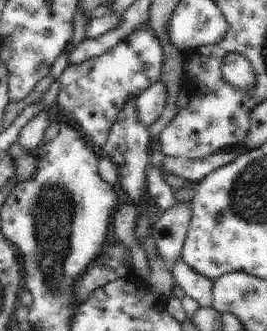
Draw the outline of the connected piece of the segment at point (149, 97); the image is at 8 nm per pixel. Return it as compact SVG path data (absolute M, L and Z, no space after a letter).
M158 80L134 99L138 120L149 129L159 119L166 104L166 85Z

